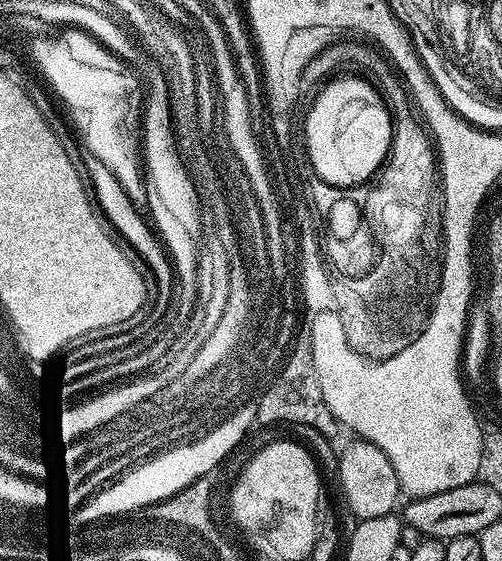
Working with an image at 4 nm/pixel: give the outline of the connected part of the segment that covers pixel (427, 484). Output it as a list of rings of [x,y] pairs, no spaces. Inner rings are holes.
[[[472,282],[465,287],[443,287],[439,284],[439,293],[435,297],[439,302],[435,305],[437,311],[433,313],[432,323],[425,330],[420,347],[403,352],[383,370],[361,367],[354,363],[348,349],[347,335],[335,318],[331,317],[331,313],[320,314],[315,328],[307,329],[308,341],[319,359],[317,369],[322,377],[321,386],[324,387],[325,399],[328,399],[327,409],[331,409],[342,427],[354,436],[374,443],[379,449],[383,449],[383,453],[387,453],[397,474],[398,488],[404,494],[406,491],[413,499],[431,497],[440,491],[453,489],[456,482],[469,477],[473,467],[477,465],[475,459],[481,448],[475,422],[478,412],[469,404],[462,372],[462,348],[469,311],[475,299],[474,293]]]

